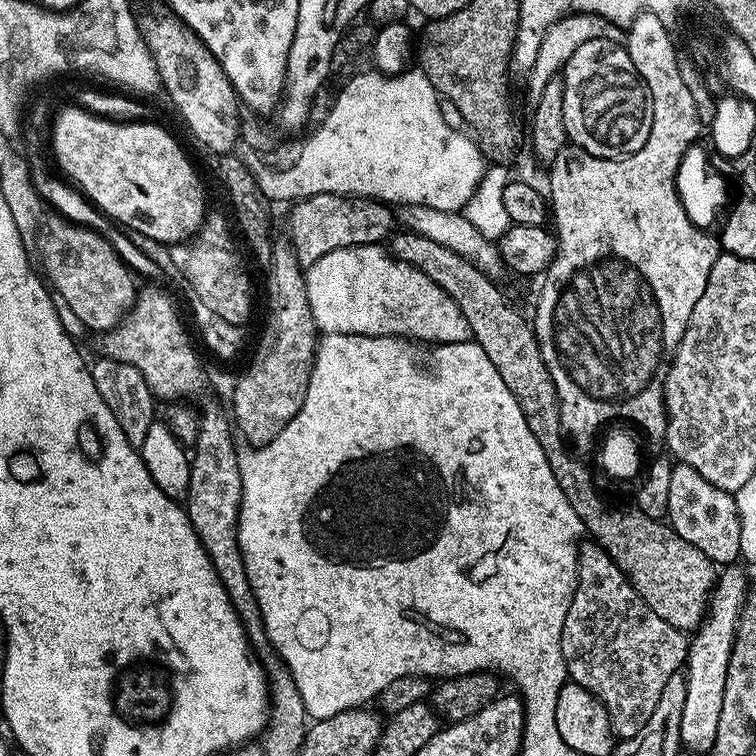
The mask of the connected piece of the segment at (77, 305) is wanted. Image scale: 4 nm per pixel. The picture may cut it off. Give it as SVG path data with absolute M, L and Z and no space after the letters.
M59 214L51 215L46 217L45 220L43 217L42 227L38 232L38 237L40 236L40 260L44 263L42 272L50 285L51 291L59 299L64 300L66 306L70 306L70 310L74 310L74 314L78 314L78 318L83 322L85 329L92 331L93 328L97 334L111 332L117 324L123 321L136 298L138 286L132 282L132 279L134 279L133 273L124 263L123 258L115 252L114 246L99 232L76 224L72 220L67 220Z

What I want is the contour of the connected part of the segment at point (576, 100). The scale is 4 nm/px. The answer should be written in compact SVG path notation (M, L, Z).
M615 40L580 43L560 72L563 114L569 141L600 159L617 159L637 152L653 124L652 97L627 49Z

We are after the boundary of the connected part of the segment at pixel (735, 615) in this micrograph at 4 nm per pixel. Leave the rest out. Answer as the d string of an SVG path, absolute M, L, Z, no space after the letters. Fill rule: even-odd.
M728 566L719 573L712 599L708 602L708 614L703 624L695 629L688 646L686 661L686 702L682 705L680 743L692 752L711 753L718 738L718 718L721 717L722 696L725 693L727 666L735 644L740 611L749 591L748 576L740 566Z

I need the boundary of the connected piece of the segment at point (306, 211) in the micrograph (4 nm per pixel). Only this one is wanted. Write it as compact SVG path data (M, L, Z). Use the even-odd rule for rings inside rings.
M319 192L293 203L291 208L292 213L288 216L288 224L292 227L290 247L304 266L330 254L330 250L380 244L394 232L393 209L382 200L370 200L366 196L339 196L333 192Z

